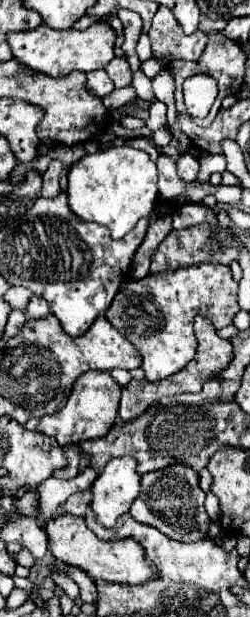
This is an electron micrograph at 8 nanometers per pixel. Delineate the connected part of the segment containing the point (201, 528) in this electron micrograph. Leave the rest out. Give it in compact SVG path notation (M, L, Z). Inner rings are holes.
M165 466L165 470L155 470L141 476L141 494L131 506L131 516L141 522L157 528L165 536L179 542L197 542L207 538L209 516L205 512L205 492L199 488L197 472L191 466Z

